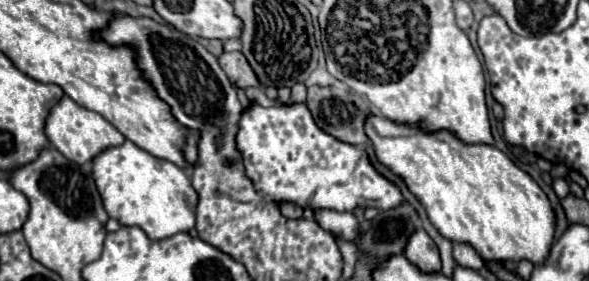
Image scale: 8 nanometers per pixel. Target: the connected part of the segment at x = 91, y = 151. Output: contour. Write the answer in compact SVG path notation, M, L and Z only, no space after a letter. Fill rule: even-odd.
M63 96L63 100L51 110L45 124L45 134L51 140L53 148L57 148L65 158L69 158L75 164L91 162L95 156L99 156L99 152L105 152L107 148L115 148L125 142L125 136L113 124L109 124L97 112L91 112L75 104L69 96Z

